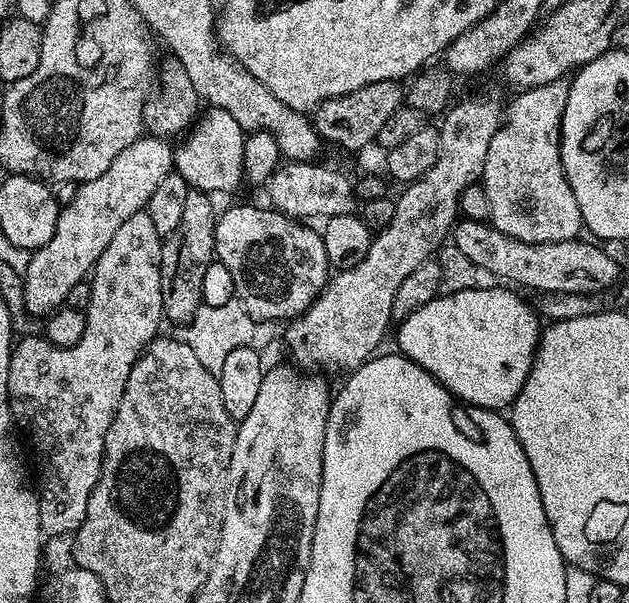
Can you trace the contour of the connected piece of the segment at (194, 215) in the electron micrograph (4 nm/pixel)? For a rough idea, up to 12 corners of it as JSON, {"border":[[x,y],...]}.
{"border":[[190,189],[164,239],[163,314],[189,324],[215,261],[218,207]]}

